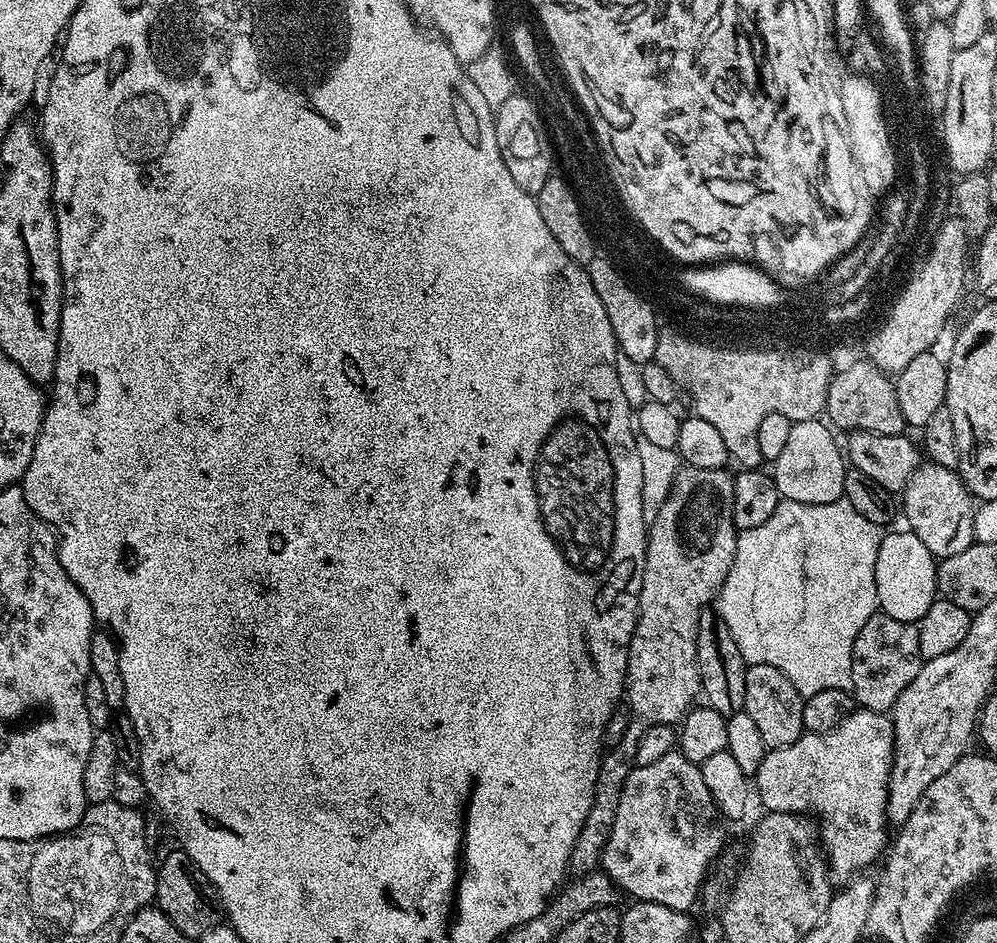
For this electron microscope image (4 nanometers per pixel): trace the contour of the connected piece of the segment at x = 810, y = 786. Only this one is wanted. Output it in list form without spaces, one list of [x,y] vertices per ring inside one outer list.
[[[860,708],[851,712],[844,721],[829,732],[805,732],[790,746],[767,749],[754,777],[754,792],[760,795],[763,806],[770,812],[794,812],[817,816],[824,823],[822,852],[828,856],[827,867],[840,882],[847,882],[863,873],[876,855],[885,851],[890,840],[888,828],[888,783],[892,773],[892,757],[896,755],[894,730],[891,719],[883,712]]]

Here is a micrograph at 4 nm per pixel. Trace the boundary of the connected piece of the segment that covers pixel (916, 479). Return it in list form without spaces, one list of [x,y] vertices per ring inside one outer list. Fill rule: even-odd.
[[[931,462],[921,463],[902,490],[902,516],[908,519],[907,527],[922,540],[930,554],[940,560],[962,554],[962,550],[973,544],[973,515],[972,493],[960,479],[959,471],[946,466]]]

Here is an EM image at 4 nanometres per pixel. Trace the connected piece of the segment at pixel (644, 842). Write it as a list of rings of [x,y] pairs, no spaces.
[[[673,750],[662,758],[658,758],[658,762],[650,762],[650,766],[633,767],[632,773],[626,778],[626,786],[622,786],[622,798],[618,802],[618,818],[614,818],[612,833],[606,842],[604,851],[600,853],[600,868],[608,873],[617,889],[625,888],[632,895],[633,901],[658,902],[662,906],[670,906],[670,910],[688,912],[691,904],[696,900],[696,895],[700,892],[700,887],[704,884],[704,875],[707,874],[708,867],[715,862],[716,855],[724,848],[724,828],[720,822],[722,823],[722,815],[716,807],[715,798],[711,796],[706,782],[703,781],[701,765],[687,760],[679,750]]]

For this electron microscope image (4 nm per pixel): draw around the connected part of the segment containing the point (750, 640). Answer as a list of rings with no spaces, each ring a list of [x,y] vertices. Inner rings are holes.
[[[843,498],[825,504],[807,504],[781,499],[778,510],[762,522],[762,526],[754,526],[750,530],[740,532],[736,538],[736,553],[730,566],[730,574],[720,588],[718,611],[720,616],[730,626],[730,634],[734,634],[734,642],[738,642],[738,650],[744,655],[748,664],[765,664],[774,666],[774,670],[782,670],[786,678],[805,698],[818,694],[818,690],[848,690],[852,686],[852,651],[854,638],[858,638],[858,630],[866,626],[866,622],[878,611],[875,584],[875,564],[878,562],[879,544],[882,537],[881,525],[862,518],[854,506]]]

